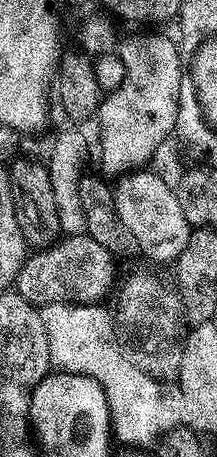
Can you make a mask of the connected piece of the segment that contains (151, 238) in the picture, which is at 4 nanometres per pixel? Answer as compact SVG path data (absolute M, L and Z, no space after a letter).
M136 178L132 183L128 182L119 195L118 209L126 224L126 232L130 232L130 240L134 240L138 248L141 263L154 268L182 263L189 232L186 224L182 224L178 212L174 212L167 193L161 187L159 190L148 178Z

